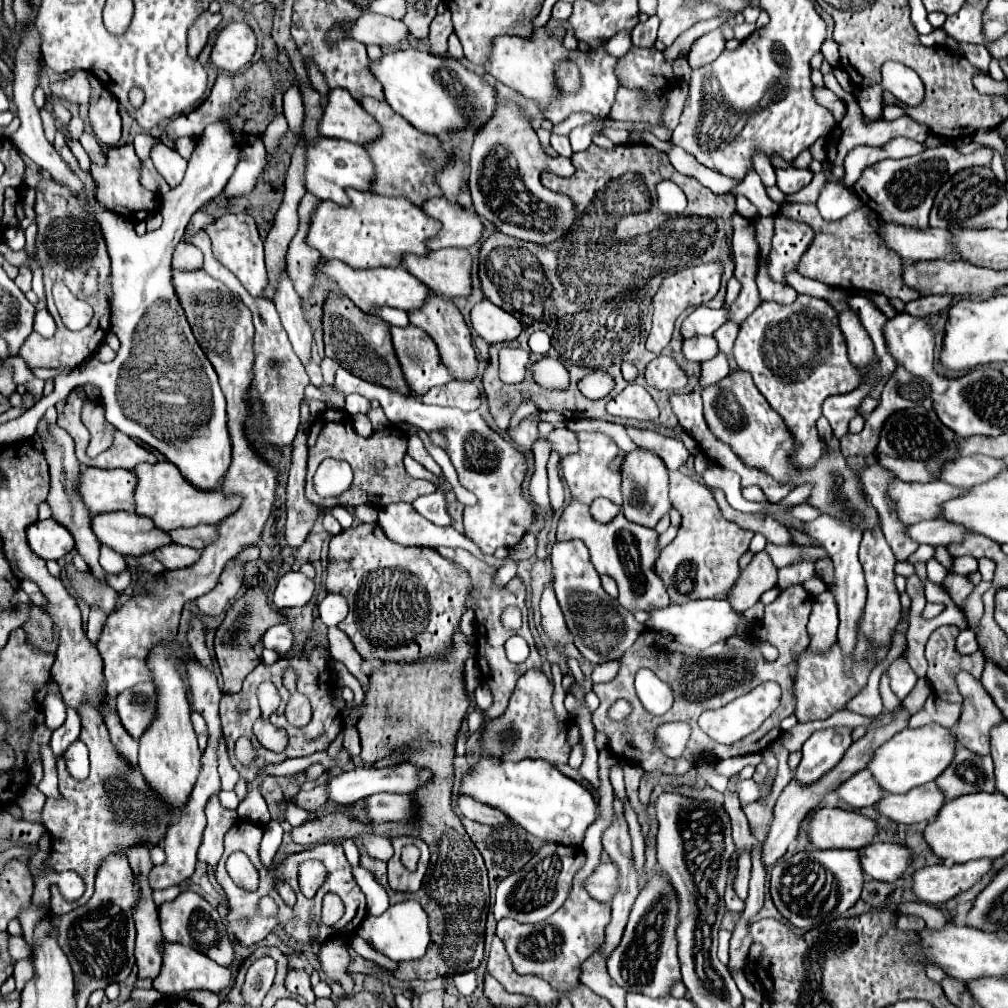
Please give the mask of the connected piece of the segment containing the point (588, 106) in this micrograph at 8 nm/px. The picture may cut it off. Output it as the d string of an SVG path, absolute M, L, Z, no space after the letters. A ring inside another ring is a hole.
M541 27L537 33L533 33L527 39L509 37L509 35L495 37L493 49L491 49L489 59L483 67L489 75L493 75L503 85L519 91L527 99L533 99L537 103L541 115L551 123L563 121L573 111L589 111L593 115L607 117L607 113L613 105L613 99L615 99L615 91L619 87L617 77L613 73L615 57L607 55L603 47L591 49L589 53L581 53L579 49L565 49L559 41L563 40L566 31L564 27L557 27L557 29ZM565 60L575 61L579 65L581 87L575 93L563 93L557 85L557 79L555 79L557 63Z

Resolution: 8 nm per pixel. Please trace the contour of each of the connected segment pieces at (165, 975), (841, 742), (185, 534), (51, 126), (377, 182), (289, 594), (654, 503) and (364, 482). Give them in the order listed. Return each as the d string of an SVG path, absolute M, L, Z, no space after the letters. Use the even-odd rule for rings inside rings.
M163 943L163 967L159 977L153 981L153 989L159 991L161 995L179 995L189 989L207 989L213 993L225 991L229 987L231 975L227 967L217 965L209 957L203 957L203 953L191 949L189 945L179 945L179 943Z
M829 727L815 731L803 745L803 759L797 767L797 781L809 785L833 769L851 747L851 727Z
M197 525L197 527L187 527L187 529L173 529L169 533L173 543L195 547L195 549L205 547L215 535L217 533L215 533L213 525Z
M49 107L41 109L41 119L43 119L43 127L45 127L45 137L49 143L53 143L55 133L57 133L57 119L55 115L49 111Z
M363 97L359 103L361 107L367 107L367 113L373 115L375 121L381 125L381 137L365 145L375 165L371 191L379 195L389 195L389 197L405 197L413 205L421 205L431 197L441 197L441 189L435 183L435 169L445 161L445 155L439 147L439 139L433 135L421 133L403 117L393 113L387 101L375 101L373 97ZM421 155L425 155L427 161L423 161Z
M289 571L279 579L279 583L273 591L273 597L271 597L273 607L275 609L303 607L311 599L313 589L315 589L313 579L305 577L299 571Z
M637 447L635 451L631 451L623 457L621 475L623 475L621 491L623 491L623 513L625 513L625 517L637 525L655 527L659 523L659 519L665 513L669 513L669 509L671 509L669 473L667 473L663 459L655 451Z
M325 409L311 425L309 433L309 467L307 467L307 485L305 485L305 497L311 503L325 503L313 489L313 475L319 467L319 463L325 457L337 457L337 460L344 460L353 467L355 479L353 479L353 505L373 505L373 507L385 507L389 503L397 501L415 501L419 495L433 493L435 487L429 481L413 479L405 467L403 457L407 455L407 435L399 427L387 427L385 431L373 433L369 439L363 439L355 433L351 415L343 409ZM375 461L381 461L385 467L377 469Z

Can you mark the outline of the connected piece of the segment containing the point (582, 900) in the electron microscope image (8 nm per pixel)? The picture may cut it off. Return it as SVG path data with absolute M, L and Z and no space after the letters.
M599 803L599 817L593 825L589 825L583 841L583 851L587 855L587 863L577 871L573 879L573 889L563 907L553 913L547 921L527 925L511 919L503 919L497 923L497 937L503 939L511 963L519 975L537 975L547 979L559 991L571 991L579 983L579 967L581 963L595 953L605 941L605 927L611 919L611 909L605 903L593 901L583 889L583 881L593 873L599 865L601 857L601 833L609 827L613 815L613 803Z

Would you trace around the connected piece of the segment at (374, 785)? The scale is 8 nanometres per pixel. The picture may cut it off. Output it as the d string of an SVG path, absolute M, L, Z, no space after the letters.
M403 763L399 767L385 767L385 769L367 769L367 767L355 767L351 771L339 773L329 779L327 783L327 799L339 803L339 805L353 805L361 801L367 795L389 791L389 793L411 793L415 791L421 783L431 781L431 773L427 769L417 769L409 763Z

